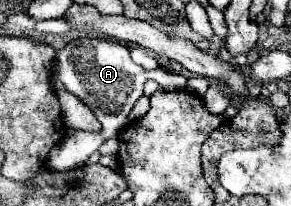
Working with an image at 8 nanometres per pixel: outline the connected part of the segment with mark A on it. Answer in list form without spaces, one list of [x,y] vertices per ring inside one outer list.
[[[77,37],[69,41],[57,55],[55,73],[63,81],[65,89],[71,95],[79,97],[97,115],[97,119],[103,123],[101,133],[105,139],[117,137],[125,129],[127,115],[133,109],[135,101],[143,95],[143,83],[147,79],[158,79],[160,86],[168,91],[183,90],[187,85],[187,79],[181,74],[167,74],[162,68],[152,70],[151,73],[145,71],[133,63],[125,45],[101,37]]]

